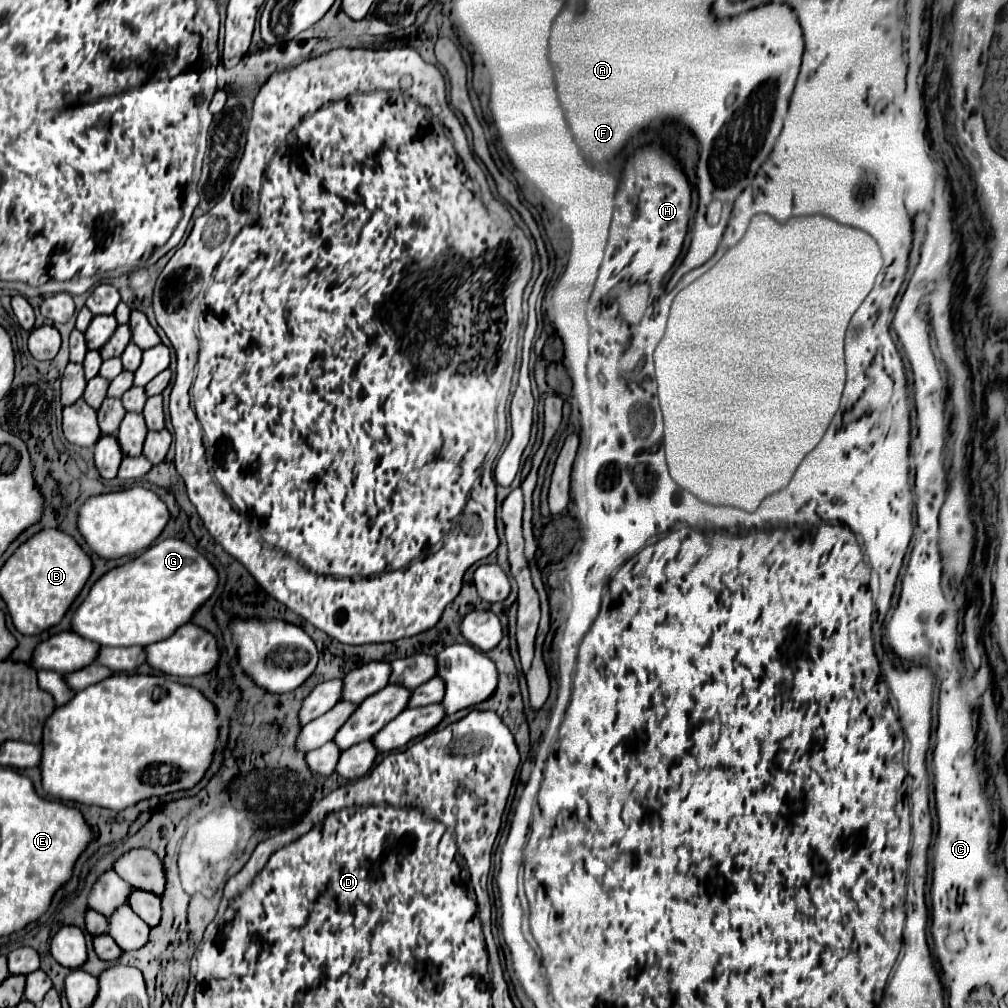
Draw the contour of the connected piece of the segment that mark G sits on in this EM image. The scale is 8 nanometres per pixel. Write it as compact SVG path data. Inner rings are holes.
M180 539L150 545L124 565L106 571L76 607L70 631L96 645L150 645L170 637L214 593L218 575L204 555Z

